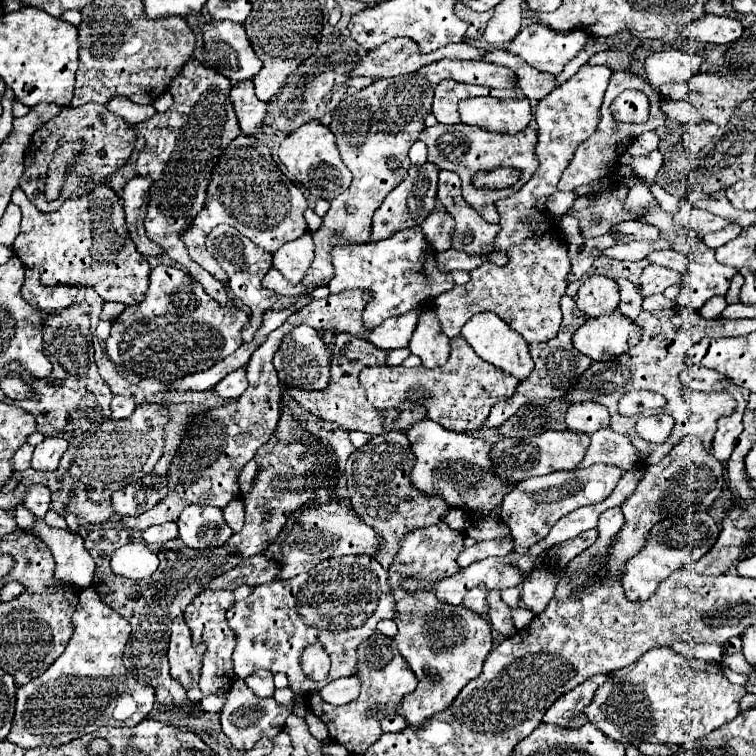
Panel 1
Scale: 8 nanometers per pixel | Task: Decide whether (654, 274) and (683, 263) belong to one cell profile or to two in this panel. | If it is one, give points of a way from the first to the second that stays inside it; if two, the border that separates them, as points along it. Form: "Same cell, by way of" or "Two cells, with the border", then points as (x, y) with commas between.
Two cells, with the border (652, 261), (654, 263), (660, 264), (661, 266), (674, 270), (675, 272), (677, 272), (677, 274)

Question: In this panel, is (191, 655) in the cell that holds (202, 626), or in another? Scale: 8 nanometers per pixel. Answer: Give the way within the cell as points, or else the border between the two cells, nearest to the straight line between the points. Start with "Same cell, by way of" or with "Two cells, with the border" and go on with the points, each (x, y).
Two cells, with the border (182, 615), (191, 633), (192, 645), (204, 645), (205, 647), (199, 680), (199, 688), (204, 697)

